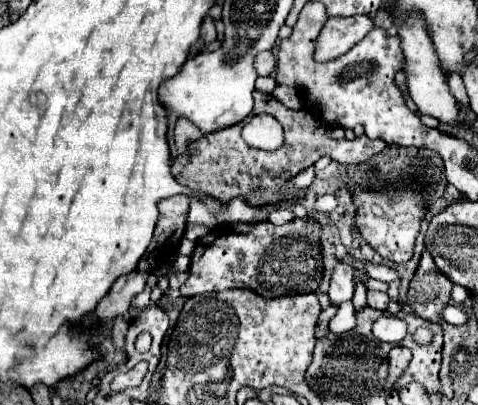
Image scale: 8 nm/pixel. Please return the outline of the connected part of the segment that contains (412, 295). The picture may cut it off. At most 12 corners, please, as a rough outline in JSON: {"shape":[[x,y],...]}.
{"shape":[[424,252],[407,293],[414,314],[442,322],[450,280]]}

